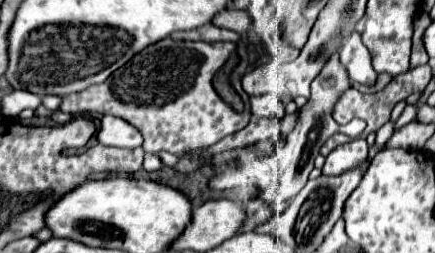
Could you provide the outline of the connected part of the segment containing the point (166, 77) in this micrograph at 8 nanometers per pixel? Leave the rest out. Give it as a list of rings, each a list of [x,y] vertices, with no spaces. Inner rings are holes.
[[[161,39],[137,53],[107,81],[63,97],[59,109],[71,115],[103,113],[123,117],[141,131],[145,139],[143,149],[147,153],[169,151],[183,157],[185,153],[221,141],[249,123],[251,113],[235,113],[219,99],[211,85],[215,71],[227,61],[235,47],[235,43],[227,41],[205,43]]]

